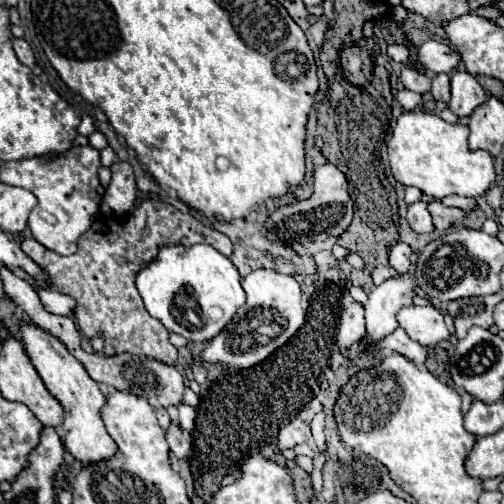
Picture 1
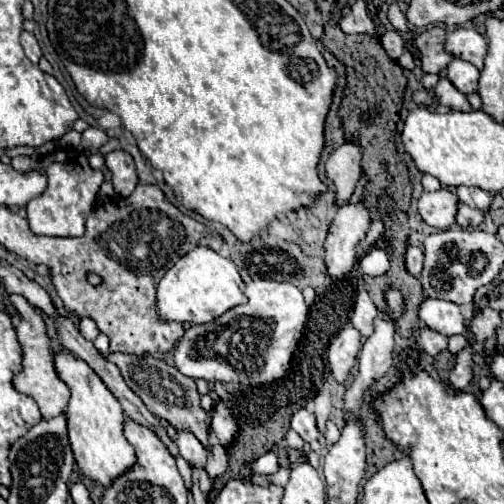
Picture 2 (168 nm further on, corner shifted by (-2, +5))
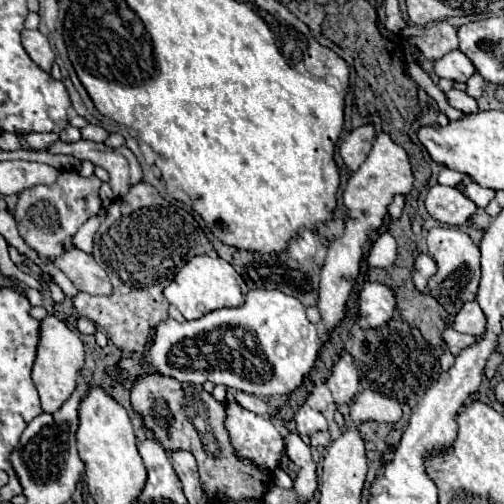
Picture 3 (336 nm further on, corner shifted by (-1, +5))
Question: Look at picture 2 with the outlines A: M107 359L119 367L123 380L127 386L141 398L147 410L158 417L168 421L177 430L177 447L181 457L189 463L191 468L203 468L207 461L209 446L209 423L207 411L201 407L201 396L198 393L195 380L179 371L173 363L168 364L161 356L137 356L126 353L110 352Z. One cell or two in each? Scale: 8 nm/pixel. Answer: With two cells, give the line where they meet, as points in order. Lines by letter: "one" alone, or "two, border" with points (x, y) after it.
A: two, border (177, 432), (180, 430), (190, 432), (207, 452)

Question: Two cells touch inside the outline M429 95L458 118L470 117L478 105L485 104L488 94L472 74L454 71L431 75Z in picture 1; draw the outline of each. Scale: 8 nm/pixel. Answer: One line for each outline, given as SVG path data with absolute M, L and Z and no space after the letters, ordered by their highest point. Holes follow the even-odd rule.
M454 71L450 75L451 99L446 108L458 118L470 117L478 105L485 104L488 94L472 74Z
M439 73L432 76L429 95L439 104L446 105L451 99L450 73Z

